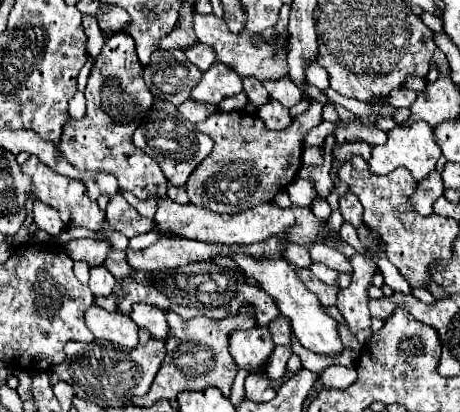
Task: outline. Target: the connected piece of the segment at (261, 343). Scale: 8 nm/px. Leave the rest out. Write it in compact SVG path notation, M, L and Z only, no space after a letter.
M267 327L233 331L229 335L229 345L231 345L231 357L235 359L235 363L243 369L249 369L251 373L261 371L267 357L275 349Z

